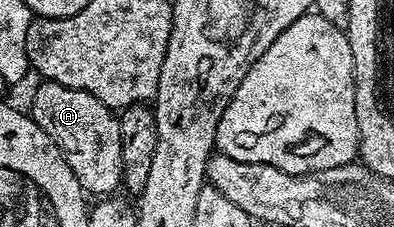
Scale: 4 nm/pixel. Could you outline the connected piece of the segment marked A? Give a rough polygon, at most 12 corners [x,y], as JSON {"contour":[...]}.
{"contour":[[48,79],[31,116],[86,194],[125,172],[118,114]]}

